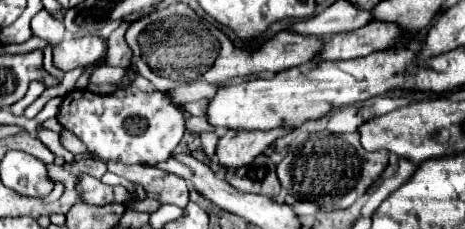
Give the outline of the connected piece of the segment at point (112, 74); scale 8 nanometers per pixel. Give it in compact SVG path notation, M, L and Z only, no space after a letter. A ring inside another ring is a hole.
M108 65L98 67L90 77L90 81L96 83L96 85L98 83L118 83L118 81L124 81L124 79L126 79L126 69L110 69Z

